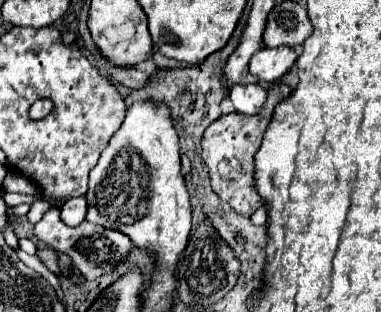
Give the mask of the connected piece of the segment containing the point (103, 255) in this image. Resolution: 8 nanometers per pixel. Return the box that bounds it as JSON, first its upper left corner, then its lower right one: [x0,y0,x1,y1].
[34,208,132,280]

